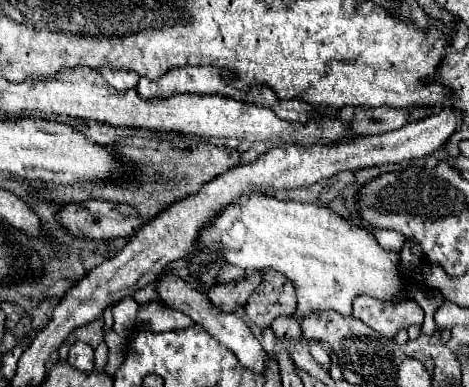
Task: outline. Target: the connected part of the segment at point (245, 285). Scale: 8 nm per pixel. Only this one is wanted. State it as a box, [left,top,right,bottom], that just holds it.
[206,273,262,313]

